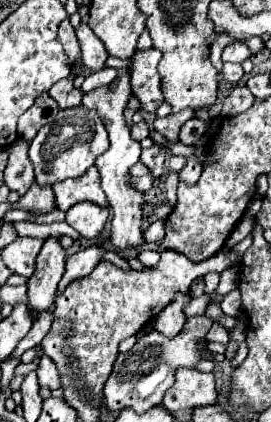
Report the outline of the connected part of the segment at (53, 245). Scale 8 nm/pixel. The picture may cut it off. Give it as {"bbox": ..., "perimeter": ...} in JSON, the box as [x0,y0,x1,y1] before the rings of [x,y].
{"bbox":[27,238,65,314],"perimeter":[[[47,238],[37,256],[37,270],[27,282],[29,306],[37,314],[53,306],[57,284],[63,272],[65,272],[65,248],[59,244],[59,238]]]}

